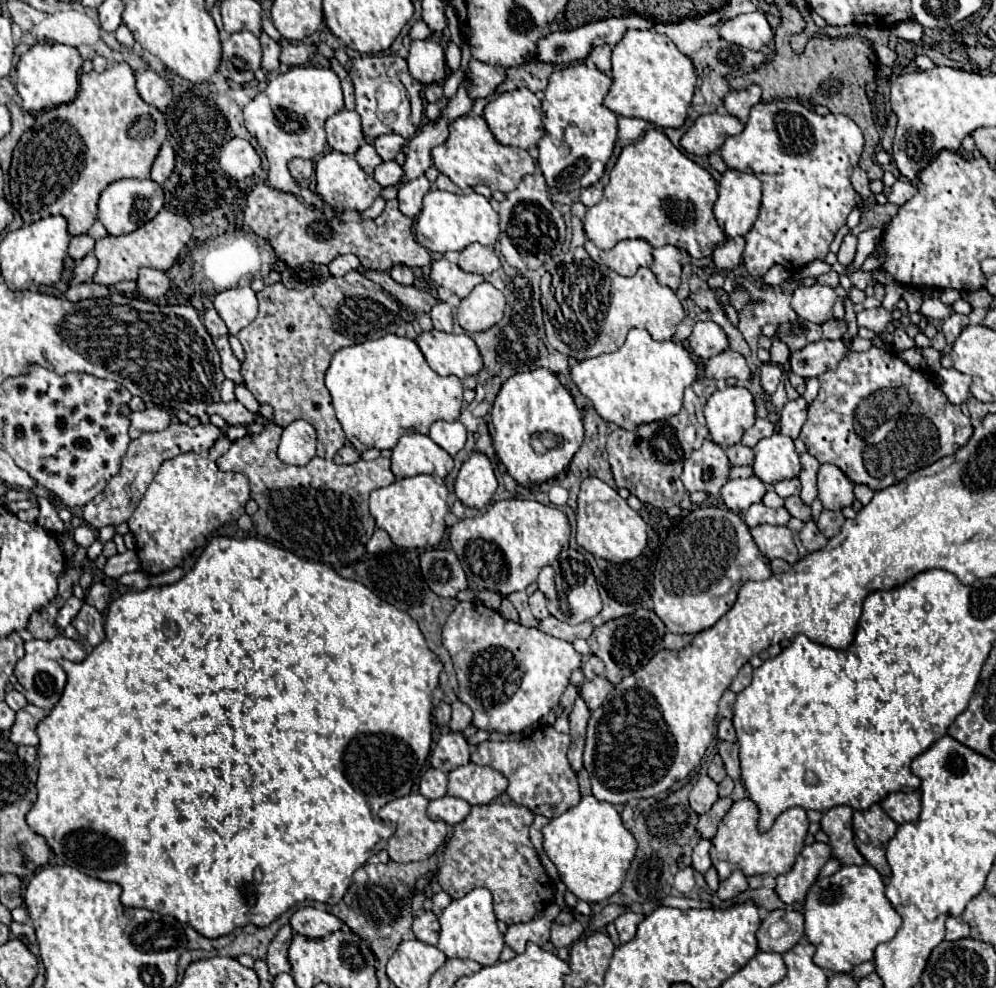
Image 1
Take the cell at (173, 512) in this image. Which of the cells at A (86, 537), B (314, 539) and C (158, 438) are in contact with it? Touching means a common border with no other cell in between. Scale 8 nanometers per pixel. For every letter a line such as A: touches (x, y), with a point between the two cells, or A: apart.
A: apart
B: touches (236, 472)
C: touches (156, 473)

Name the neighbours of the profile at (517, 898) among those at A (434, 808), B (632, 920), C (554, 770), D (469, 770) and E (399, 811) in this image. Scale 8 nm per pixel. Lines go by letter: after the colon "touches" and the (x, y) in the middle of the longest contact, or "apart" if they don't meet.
A: touches (464, 819)
B: apart
C: touches (522, 806)
D: touches (486, 803)
E: touches (447, 836)

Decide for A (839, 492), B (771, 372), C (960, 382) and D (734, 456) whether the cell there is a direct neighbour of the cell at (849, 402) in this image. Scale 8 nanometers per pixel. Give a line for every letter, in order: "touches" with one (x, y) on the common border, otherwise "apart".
A: touches (840, 470)
B: apart
C: touches (944, 393)
D: apart

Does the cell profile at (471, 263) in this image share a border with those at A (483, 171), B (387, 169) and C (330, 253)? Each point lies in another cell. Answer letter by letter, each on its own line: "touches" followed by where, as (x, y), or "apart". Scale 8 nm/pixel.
A: apart
B: apart
C: apart

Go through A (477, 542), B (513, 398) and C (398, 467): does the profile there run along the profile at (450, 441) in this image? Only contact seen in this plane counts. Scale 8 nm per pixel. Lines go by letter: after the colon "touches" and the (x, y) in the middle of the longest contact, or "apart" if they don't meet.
A: apart
B: apart
C: touches (439, 446)

